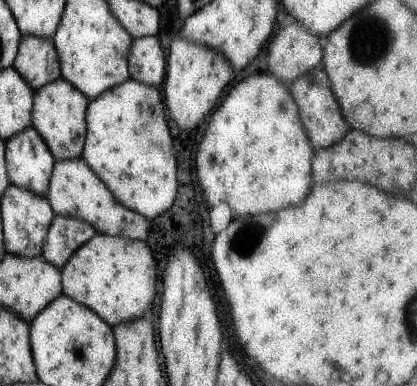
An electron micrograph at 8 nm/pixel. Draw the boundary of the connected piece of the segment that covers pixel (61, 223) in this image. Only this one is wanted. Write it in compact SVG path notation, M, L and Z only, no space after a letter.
M54 215L44 241L42 255L58 270L62 270L70 256L96 233L94 226L88 222Z

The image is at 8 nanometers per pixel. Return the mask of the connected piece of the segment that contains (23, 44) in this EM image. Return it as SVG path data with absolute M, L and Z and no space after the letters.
M22 36L13 67L33 91L60 78L60 59L54 39Z

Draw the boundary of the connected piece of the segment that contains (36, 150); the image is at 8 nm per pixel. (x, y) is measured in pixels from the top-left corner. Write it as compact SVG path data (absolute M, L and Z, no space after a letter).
M33 126L5 142L5 154L10 183L40 196L48 194L55 158Z

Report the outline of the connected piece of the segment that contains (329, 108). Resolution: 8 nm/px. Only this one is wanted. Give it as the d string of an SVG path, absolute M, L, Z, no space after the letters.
M322 60L308 74L302 74L302 76L295 78L294 82L289 84L289 89L294 100L296 100L300 120L314 150L328 148L332 144L340 142L340 139L344 138L344 134L351 129L348 122L344 120L344 116L342 116L342 110L340 110L340 104L338 104L336 96L332 94L328 74L324 72L324 62Z

